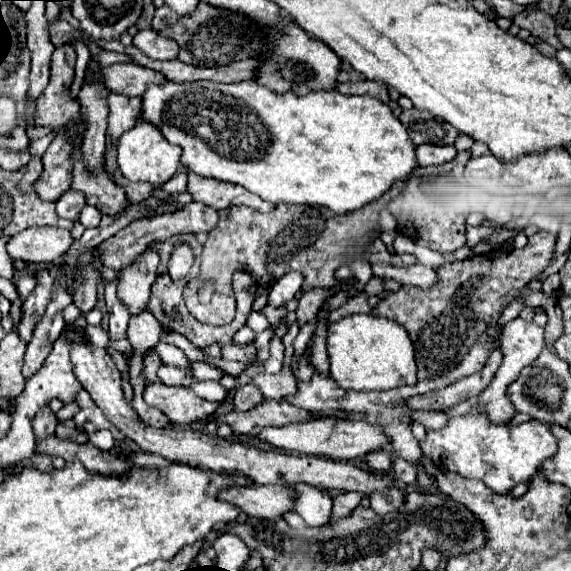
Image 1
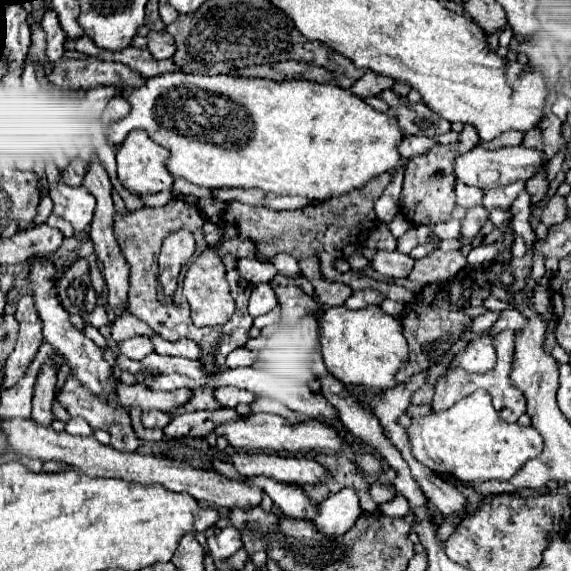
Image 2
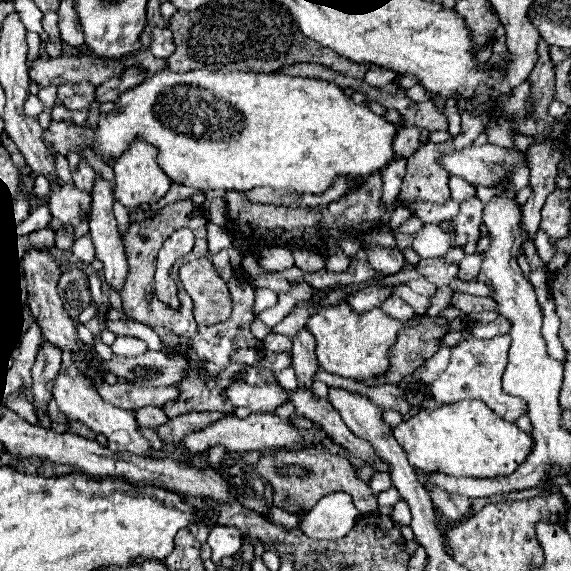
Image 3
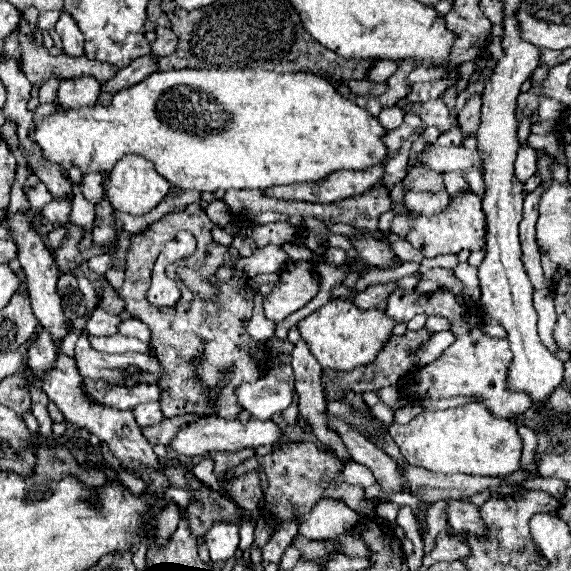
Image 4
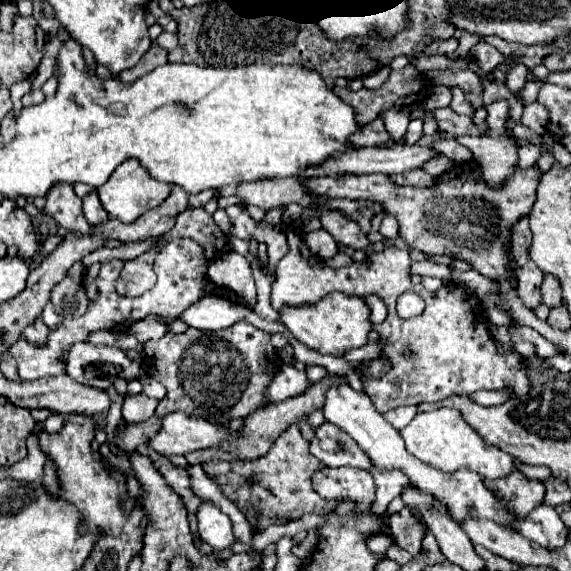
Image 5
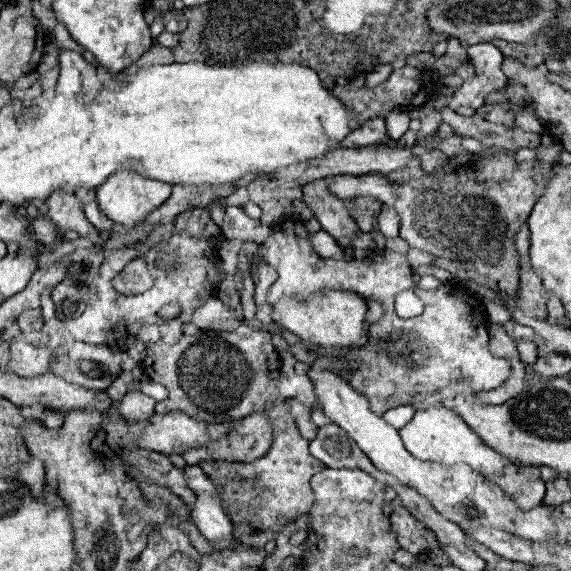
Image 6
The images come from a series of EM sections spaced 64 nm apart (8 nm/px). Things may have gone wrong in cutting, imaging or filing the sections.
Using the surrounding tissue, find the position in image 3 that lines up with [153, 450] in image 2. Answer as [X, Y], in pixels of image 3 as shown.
[153, 450]

